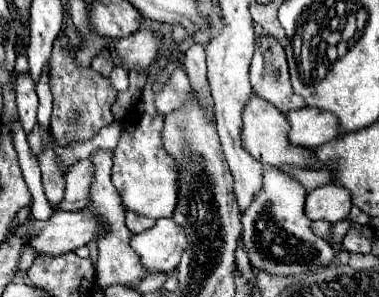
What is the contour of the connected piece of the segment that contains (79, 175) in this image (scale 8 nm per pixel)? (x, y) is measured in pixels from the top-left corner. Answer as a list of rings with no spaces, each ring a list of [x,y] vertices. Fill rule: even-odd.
[[[91,158],[77,160],[67,170],[67,188],[65,188],[65,200],[59,204],[59,208],[75,212],[89,206],[89,186],[93,180],[93,162]]]

